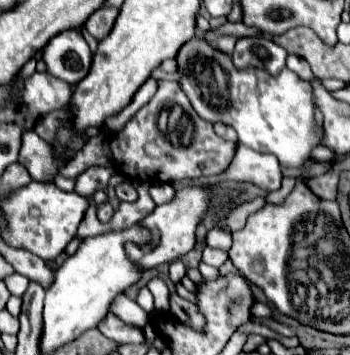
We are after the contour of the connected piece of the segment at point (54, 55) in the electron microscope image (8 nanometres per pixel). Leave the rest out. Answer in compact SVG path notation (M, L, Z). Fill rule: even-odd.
M72 28L56 34L44 46L42 60L52 76L68 84L78 84L90 70L92 50L82 32Z

